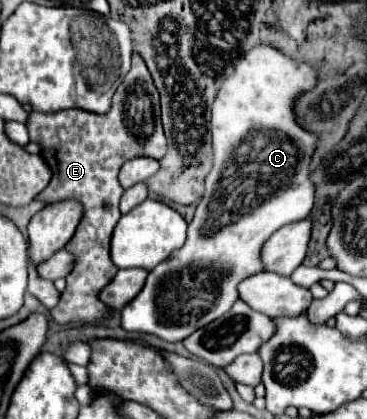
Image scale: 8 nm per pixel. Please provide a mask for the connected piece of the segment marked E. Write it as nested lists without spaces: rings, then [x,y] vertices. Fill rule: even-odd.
[[[133,52],[131,70],[117,88],[109,112],[105,112],[103,116],[79,108],[47,114],[31,112],[25,126],[29,130],[29,140],[41,146],[41,156],[53,170],[49,186],[35,200],[43,204],[77,200],[83,206],[83,218],[77,226],[77,234],[73,234],[73,238],[65,246],[67,252],[73,254],[75,266],[65,278],[67,288],[63,290],[59,304],[51,310],[51,318],[59,324],[67,324],[73,320],[95,322],[107,314],[107,306],[101,304],[97,294],[103,286],[111,282],[111,278],[117,272],[115,264],[109,258],[109,242],[111,232],[121,216],[119,198],[123,194],[123,188],[117,188],[119,168],[127,160],[139,156],[153,156],[155,160],[161,160],[163,154],[167,152],[159,112],[159,92],[153,84],[145,60],[137,52]],[[145,152],[163,152],[163,154],[145,154]]]

